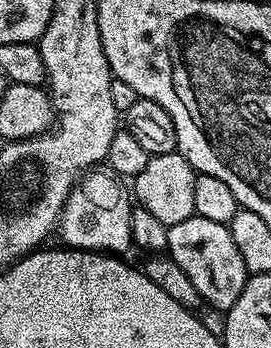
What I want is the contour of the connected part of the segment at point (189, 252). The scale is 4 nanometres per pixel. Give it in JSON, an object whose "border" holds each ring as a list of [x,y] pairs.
{"border":[[[196,215],[183,219],[183,223],[169,226],[167,231],[168,256],[173,258],[179,267],[195,283],[195,291],[199,291],[202,302],[207,306],[214,305],[220,311],[227,311],[239,299],[247,280],[244,255],[237,249],[234,230],[223,223],[211,223],[211,219],[203,219]]]}

